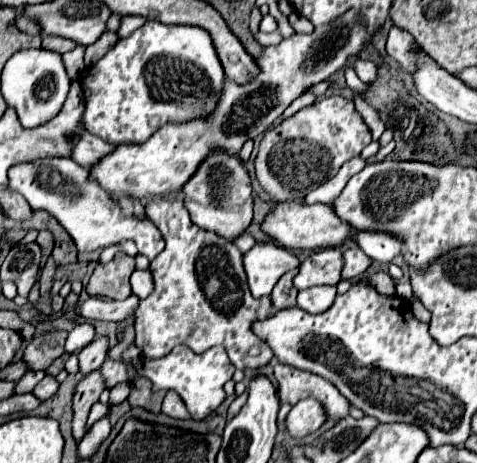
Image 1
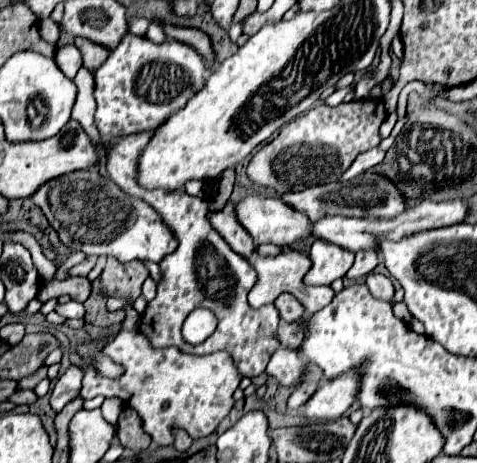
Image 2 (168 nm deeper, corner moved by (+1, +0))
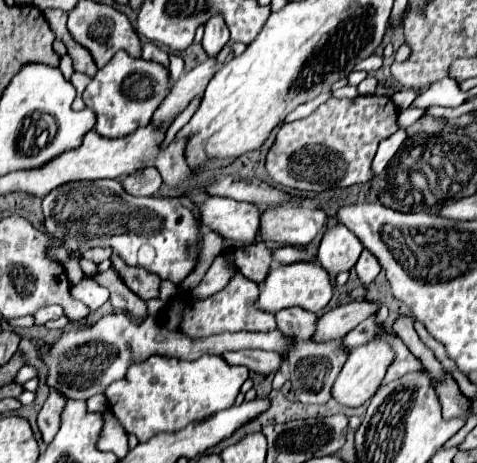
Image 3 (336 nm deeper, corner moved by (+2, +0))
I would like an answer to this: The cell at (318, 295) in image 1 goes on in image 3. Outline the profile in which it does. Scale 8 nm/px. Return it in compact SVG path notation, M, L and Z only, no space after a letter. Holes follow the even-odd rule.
M298 261L298 263L290 263L290 265L274 265L268 271L268 277L264 279L264 283L260 285L260 297L258 297L258 309L276 313L280 309L286 307L302 307L306 311L318 313L322 311L330 299L332 299L332 281L330 275L316 263L316 261Z

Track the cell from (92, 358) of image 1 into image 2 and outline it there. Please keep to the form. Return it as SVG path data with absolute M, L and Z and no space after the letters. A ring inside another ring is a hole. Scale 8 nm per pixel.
M69 367L59 377L59 381L55 383L55 387L51 391L51 399L49 399L49 405L51 405L51 409L55 413L61 413L61 409L79 395L79 391L81 391L81 379L83 379L81 367Z

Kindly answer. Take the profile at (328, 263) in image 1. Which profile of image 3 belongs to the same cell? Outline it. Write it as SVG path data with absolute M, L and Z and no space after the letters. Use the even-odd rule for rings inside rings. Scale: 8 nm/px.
M338 225L324 233L316 261L330 273L330 277L336 277L342 271L350 271L360 257L364 245L360 239L346 229L344 225Z

